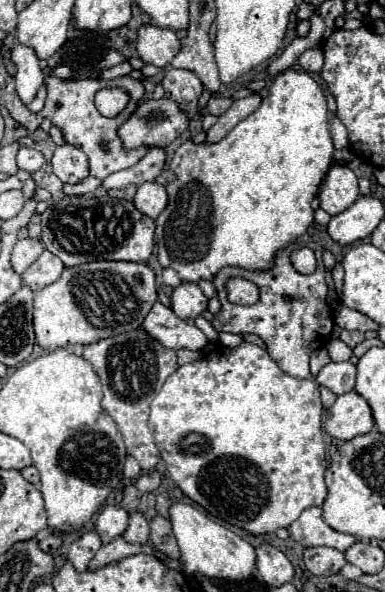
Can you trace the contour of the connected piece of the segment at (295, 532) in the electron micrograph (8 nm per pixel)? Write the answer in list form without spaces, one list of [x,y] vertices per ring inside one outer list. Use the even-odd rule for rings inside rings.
[[[308,507],[302,511],[302,515],[288,527],[290,537],[304,545],[304,547],[318,547],[326,545],[338,551],[346,551],[350,545],[356,543],[356,537],[338,533],[332,527],[328,527],[322,519],[322,509],[320,507]]]

